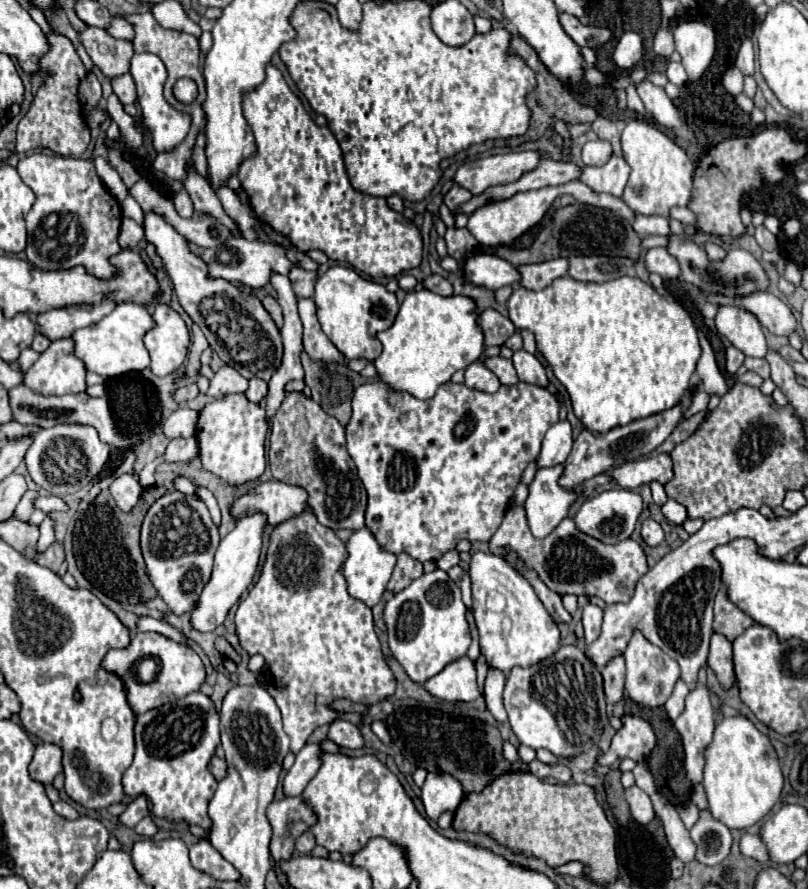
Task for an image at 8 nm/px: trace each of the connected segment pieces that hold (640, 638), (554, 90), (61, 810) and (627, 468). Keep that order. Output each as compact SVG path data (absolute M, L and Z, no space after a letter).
M640 630L632 634L632 640L628 642L628 648L624 652L626 665L625 694L640 706L656 708L664 706L670 698L674 684L680 680L680 668L674 658L664 654L660 648L656 648Z
M514 34L514 38L512 38L512 50L514 50L516 54L520 54L520 56L536 70L536 76L538 76L538 90L528 96L528 106L530 106L530 110L532 110L530 132L528 132L528 138L530 138L530 140L536 140L536 138L544 136L544 134L552 128L552 122L554 122L554 120L562 120L562 122L566 122L566 124L592 124L592 122L596 120L596 116L598 116L596 110L594 110L594 108L588 108L588 106L582 106L580 102L576 102L576 100L572 98L572 94L568 92L568 88L564 88L564 86L542 66L542 62L538 60L536 52L526 44L526 40L524 40L520 34Z
M62 800L54 804L54 810L56 810L60 816L68 818L68 820L76 820L76 818L80 816L80 814L78 814L78 812L76 812L76 810L74 810L74 808L68 804L68 802L62 802Z
M658 454L646 460L634 460L634 462L624 462L622 466L616 466L606 472L610 478L614 478L622 488L638 488L642 484L650 482L660 482L662 486L672 480L672 460L668 454Z

